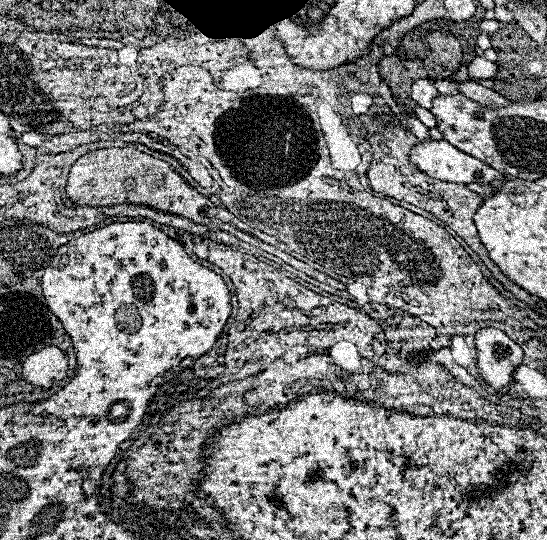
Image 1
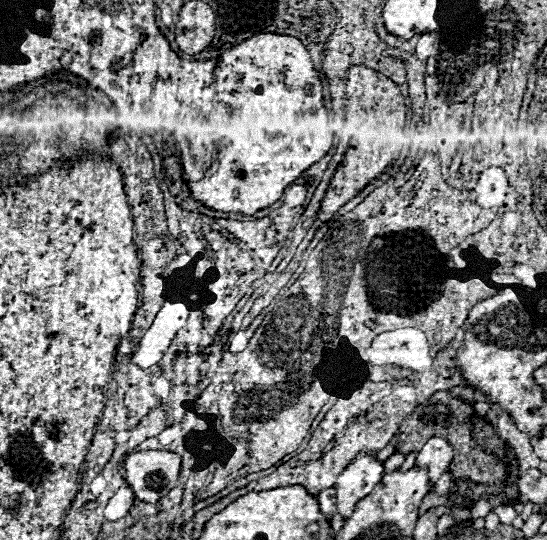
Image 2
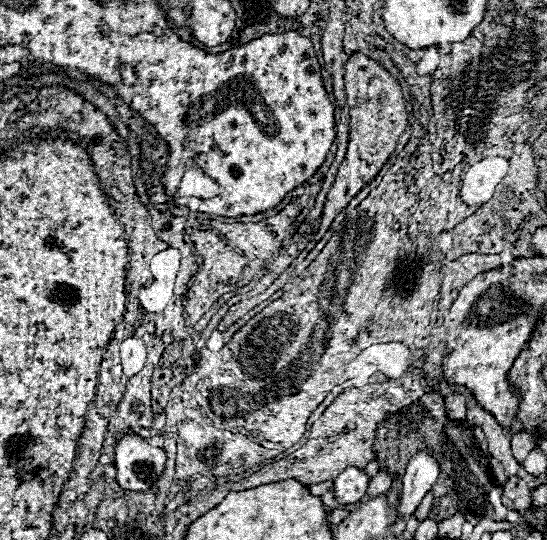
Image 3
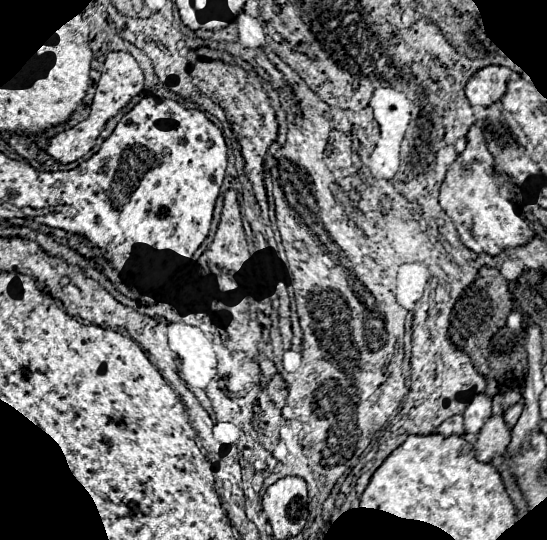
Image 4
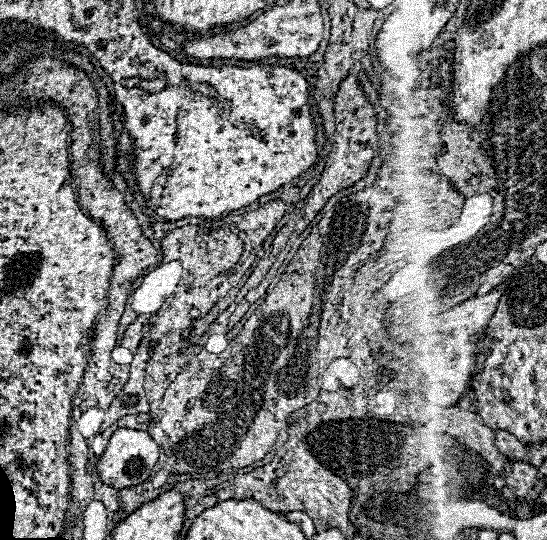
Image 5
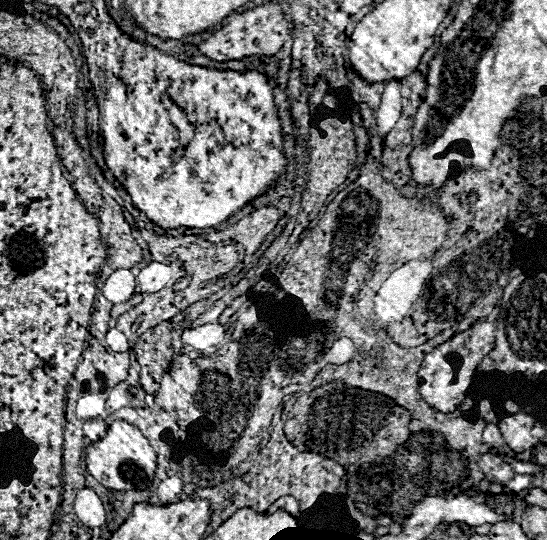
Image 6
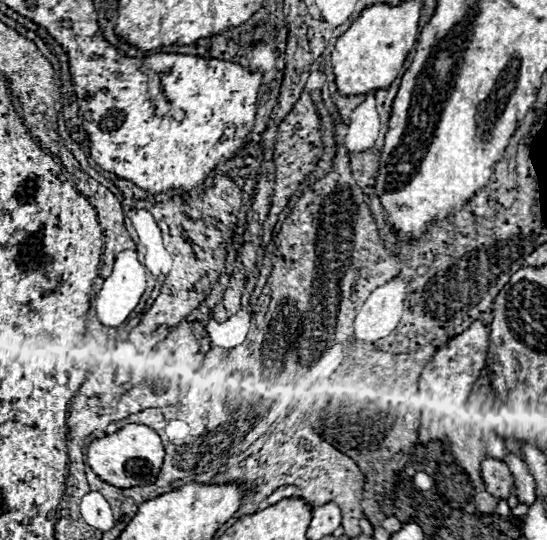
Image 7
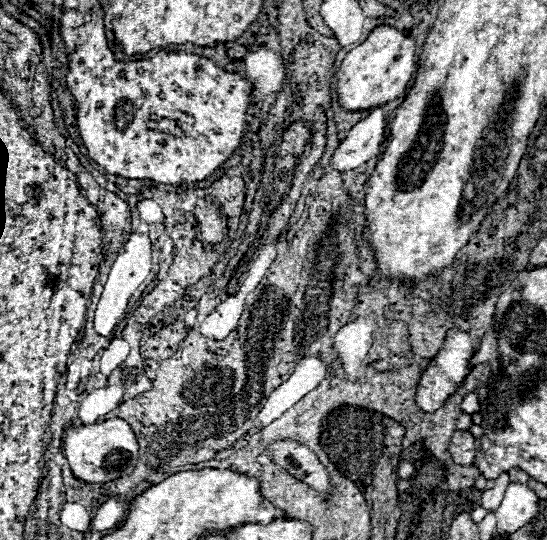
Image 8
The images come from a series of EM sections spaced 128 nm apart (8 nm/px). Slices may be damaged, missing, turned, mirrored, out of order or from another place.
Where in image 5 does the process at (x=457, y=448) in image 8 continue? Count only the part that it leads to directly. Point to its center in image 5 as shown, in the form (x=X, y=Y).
(x=519, y=478)

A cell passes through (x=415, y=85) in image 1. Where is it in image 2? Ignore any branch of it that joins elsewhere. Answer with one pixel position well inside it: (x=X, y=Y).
(x=436, y=455)

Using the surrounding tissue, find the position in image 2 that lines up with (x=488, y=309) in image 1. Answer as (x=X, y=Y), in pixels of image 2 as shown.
(x=203, y=478)

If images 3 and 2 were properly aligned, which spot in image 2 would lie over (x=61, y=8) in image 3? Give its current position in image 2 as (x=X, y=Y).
(x=65, y=4)

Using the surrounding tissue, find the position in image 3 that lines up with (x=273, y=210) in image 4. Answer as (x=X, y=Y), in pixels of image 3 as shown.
(x=321, y=243)

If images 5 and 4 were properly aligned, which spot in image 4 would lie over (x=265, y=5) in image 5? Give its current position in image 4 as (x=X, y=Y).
(x=91, y=93)

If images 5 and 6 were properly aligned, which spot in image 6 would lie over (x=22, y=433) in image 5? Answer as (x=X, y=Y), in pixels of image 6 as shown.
(x=19, y=421)

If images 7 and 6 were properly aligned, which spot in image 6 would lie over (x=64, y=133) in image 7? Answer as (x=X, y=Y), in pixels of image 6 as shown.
(x=64, y=128)

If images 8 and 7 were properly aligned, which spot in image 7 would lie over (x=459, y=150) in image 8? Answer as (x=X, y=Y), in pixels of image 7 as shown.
(x=446, y=148)

